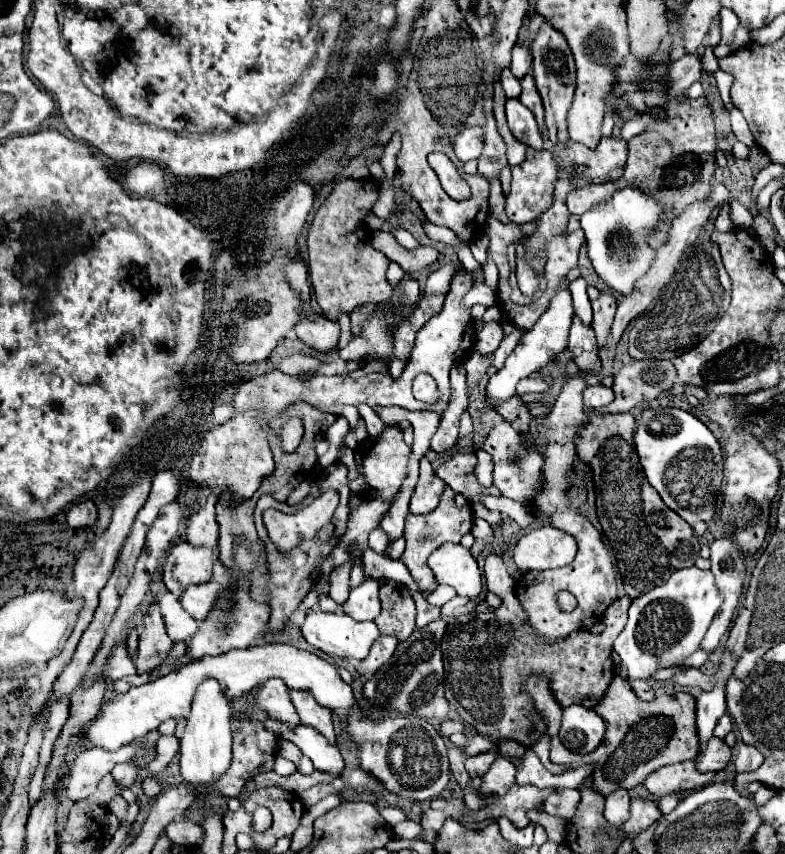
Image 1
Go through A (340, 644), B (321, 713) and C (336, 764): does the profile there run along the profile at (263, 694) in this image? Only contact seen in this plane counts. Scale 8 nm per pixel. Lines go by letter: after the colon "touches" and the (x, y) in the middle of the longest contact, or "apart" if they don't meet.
A: apart
B: touches (293, 706)
C: touches (279, 719)

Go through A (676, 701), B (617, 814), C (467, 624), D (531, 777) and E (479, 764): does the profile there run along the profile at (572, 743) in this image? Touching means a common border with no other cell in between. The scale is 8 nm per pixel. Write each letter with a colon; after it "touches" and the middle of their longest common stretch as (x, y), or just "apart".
A: touches (574, 751)
B: apart
C: touches (579, 705)
D: apart
E: apart

